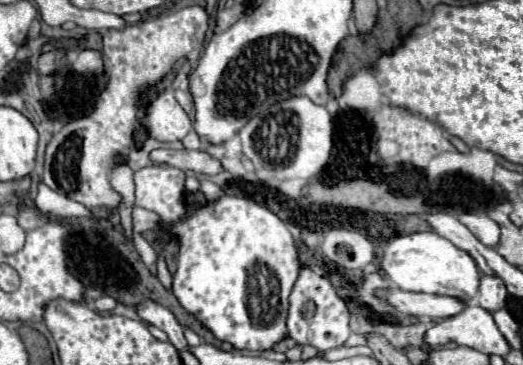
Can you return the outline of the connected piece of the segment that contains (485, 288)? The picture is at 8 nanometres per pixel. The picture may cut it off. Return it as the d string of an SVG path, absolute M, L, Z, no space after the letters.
M481 276L479 306L493 314L493 312L497 312L505 306L505 300L507 300L505 284L499 278L493 278L493 276Z

